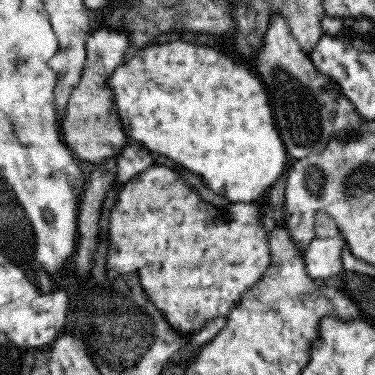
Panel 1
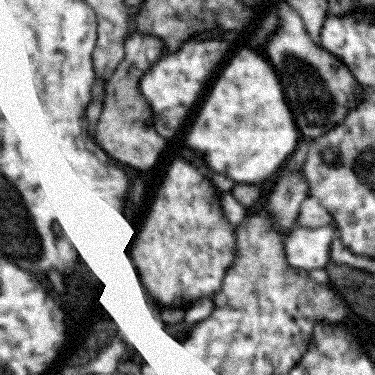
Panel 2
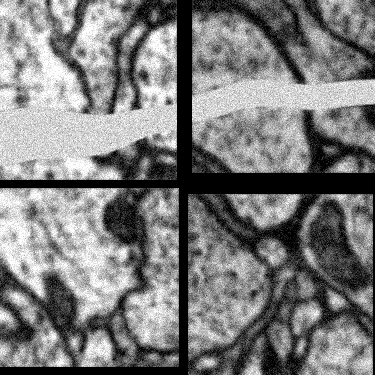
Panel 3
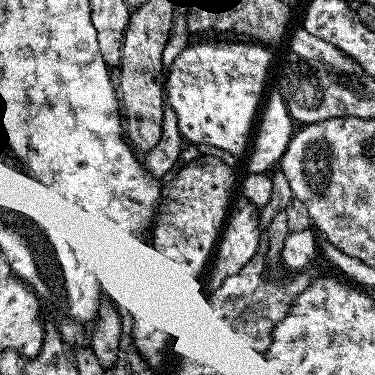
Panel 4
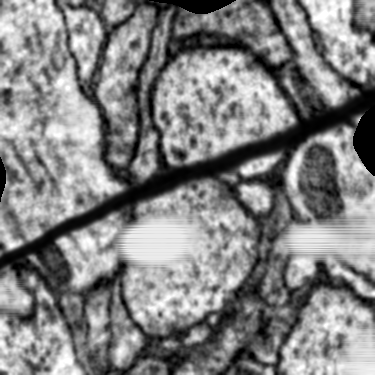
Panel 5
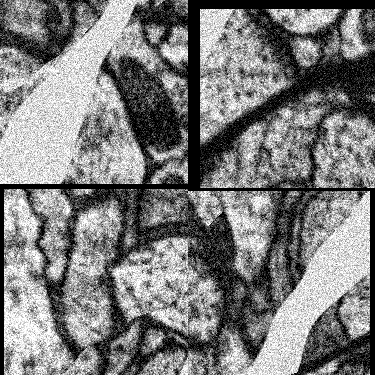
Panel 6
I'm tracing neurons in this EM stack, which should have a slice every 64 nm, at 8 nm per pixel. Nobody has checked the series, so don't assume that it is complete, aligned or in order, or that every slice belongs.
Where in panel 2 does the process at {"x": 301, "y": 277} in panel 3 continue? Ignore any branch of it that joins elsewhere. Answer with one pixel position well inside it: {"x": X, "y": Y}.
{"x": 314, "y": 216}

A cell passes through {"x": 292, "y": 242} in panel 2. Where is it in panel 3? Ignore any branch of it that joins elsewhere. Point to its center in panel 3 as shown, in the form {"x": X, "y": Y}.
{"x": 307, "y": 314}

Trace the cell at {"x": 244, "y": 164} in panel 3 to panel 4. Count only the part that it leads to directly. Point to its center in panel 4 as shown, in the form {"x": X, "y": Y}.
{"x": 245, "y": 99}

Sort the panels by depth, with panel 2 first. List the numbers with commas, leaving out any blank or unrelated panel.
2, 1, 6, 4, 5, 3

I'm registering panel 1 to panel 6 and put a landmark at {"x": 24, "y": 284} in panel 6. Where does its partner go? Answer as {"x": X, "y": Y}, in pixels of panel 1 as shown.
{"x": 37, "y": 99}

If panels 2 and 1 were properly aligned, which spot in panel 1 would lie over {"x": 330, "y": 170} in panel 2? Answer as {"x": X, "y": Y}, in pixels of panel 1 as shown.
{"x": 311, "y": 188}

